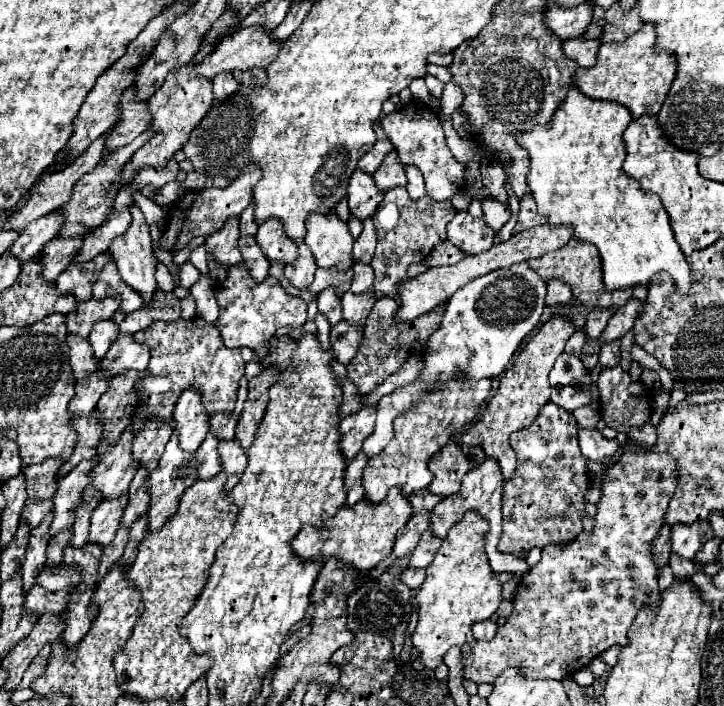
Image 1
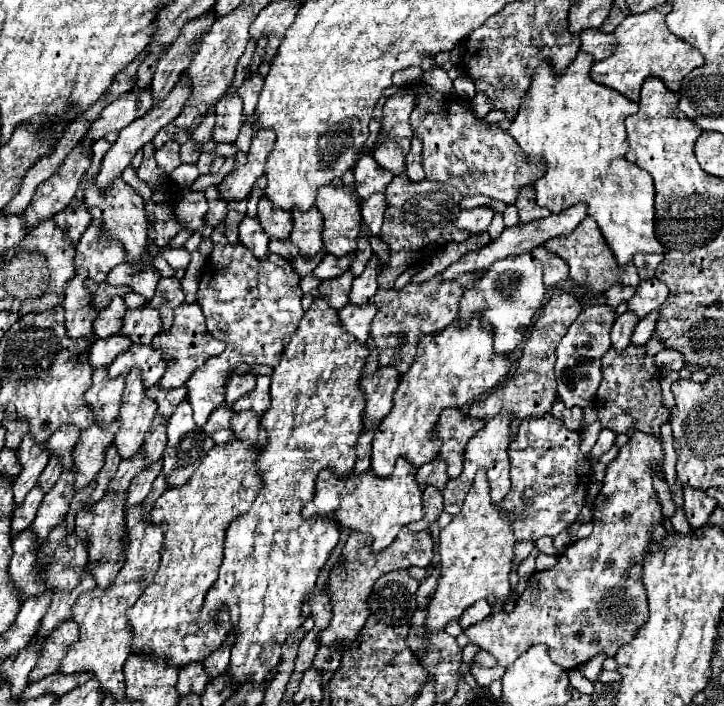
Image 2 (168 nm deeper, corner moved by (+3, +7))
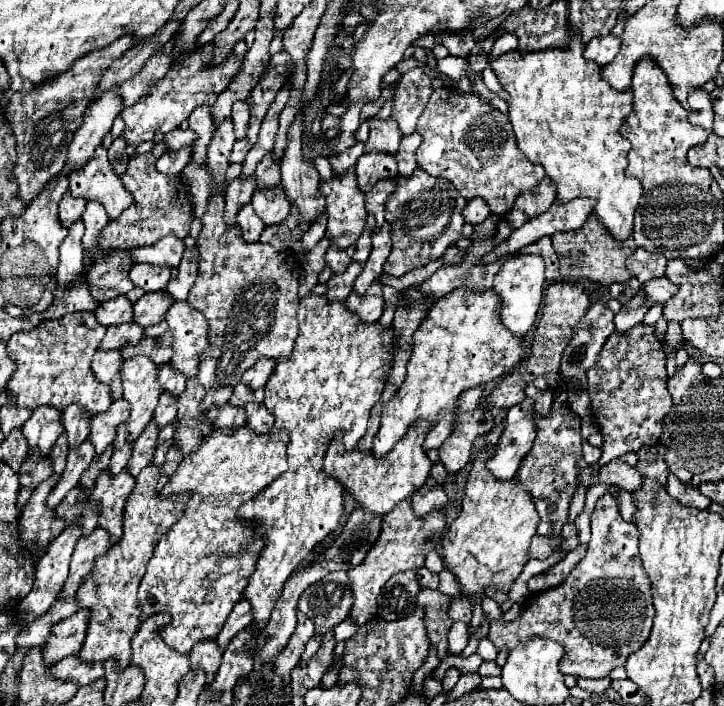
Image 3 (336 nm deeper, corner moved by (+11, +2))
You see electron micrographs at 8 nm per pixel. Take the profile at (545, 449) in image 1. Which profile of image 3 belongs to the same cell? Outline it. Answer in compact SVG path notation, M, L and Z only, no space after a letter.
M561 394L553 408L551 414L545 418L535 416L537 424L537 438L533 442L533 448L529 454L521 460L519 470L515 474L517 484L521 484L533 498L535 510L539 512L539 526L537 526L537 536L549 536L555 538L561 534L561 528L569 520L569 506L571 498L577 488L577 460L581 454L581 418L575 414L565 414L561 406L565 404L565 394Z

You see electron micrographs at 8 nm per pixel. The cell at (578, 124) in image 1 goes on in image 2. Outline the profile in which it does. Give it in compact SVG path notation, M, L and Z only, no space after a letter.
M583 51L577 53L577 57L571 61L571 65L569 65L563 73L557 73L557 71L551 67L549 61L543 61L543 63L535 69L533 79L531 79L531 87L529 87L529 91L527 91L527 95L525 95L521 107L519 107L519 113L517 113L517 117L513 119L513 125L511 125L511 129L509 129L507 133L519 143L519 147L521 147L527 155L537 155L537 157L541 157L541 159L547 161L547 173L545 173L539 181L533 183L533 189L535 189L535 193L537 193L537 205L539 205L539 207L547 207L551 213L561 213L561 211L569 209L571 205L575 205L575 203L587 203L587 205L589 205L587 213L599 223L599 229L601 229L601 233L603 233L603 237L605 237L609 249L613 251L615 259L617 259L619 265L623 267L623 265L627 265L627 263L633 259L633 255L639 253L639 251L641 251L641 253L665 253L665 247L663 247L663 245L657 241L657 237L655 237L655 221L653 221L653 215L655 215L655 207L653 207L653 201L655 201L655 187L653 187L653 179L651 179L649 173L645 173L643 169L639 169L637 165L633 165L633 163L629 163L629 161L625 159L625 153L627 153L627 149L629 149L629 147L627 147L627 133L625 133L625 117L637 113L637 111L639 111L639 105L637 105L635 101L629 101L629 99L627 99L625 95L621 95L619 91L609 89L609 87L605 87L605 85L601 85L601 83L595 83L595 81L591 79L591 75L589 75L593 63L595 63L595 59L593 59L591 55L585 55Z

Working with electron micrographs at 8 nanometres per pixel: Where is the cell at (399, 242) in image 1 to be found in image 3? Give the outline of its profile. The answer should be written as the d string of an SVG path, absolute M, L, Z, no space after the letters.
M415 168L409 180L397 178L395 192L385 204L385 218L391 224L393 248L383 264L389 276L403 276L405 272L425 266L443 256L447 246L453 246L463 236L465 220L461 216L467 200L443 178L433 178L425 170Z

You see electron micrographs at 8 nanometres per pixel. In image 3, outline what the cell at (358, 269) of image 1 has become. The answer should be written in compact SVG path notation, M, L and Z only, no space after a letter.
M373 216L367 218L367 224L365 224L365 230L363 234L359 236L357 244L355 244L355 254L353 254L353 262L359 262L359 264L365 264L369 252L371 252L371 234L373 234L373 228L375 228L375 220Z

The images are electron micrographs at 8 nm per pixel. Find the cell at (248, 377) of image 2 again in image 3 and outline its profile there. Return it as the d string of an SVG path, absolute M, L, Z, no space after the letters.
M259 360L259 362L249 370L249 372L245 372L245 374L243 374L241 382L243 382L245 386L249 384L249 388L253 388L253 386L263 388L263 386L265 386L265 382L269 380L269 376L271 376L273 368L275 368L275 362L271 362L271 360Z

